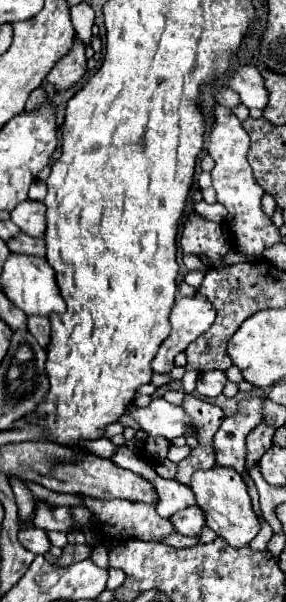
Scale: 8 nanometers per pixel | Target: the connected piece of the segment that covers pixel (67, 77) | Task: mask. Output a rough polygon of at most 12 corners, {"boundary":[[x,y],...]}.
{"boundary":[[85,44],[73,48],[57,60],[47,82],[67,90],[85,74]]}

